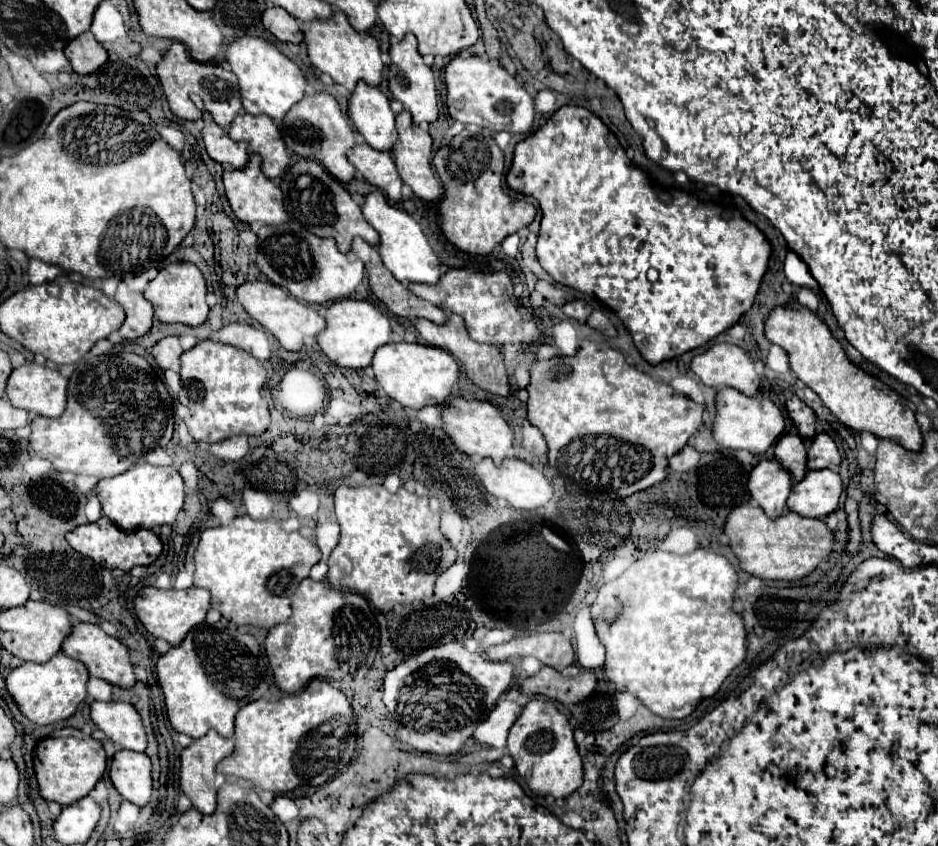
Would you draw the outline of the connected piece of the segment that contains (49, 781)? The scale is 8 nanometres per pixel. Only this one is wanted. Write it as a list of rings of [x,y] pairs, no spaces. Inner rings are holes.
[[[64,727],[56,729],[50,737],[42,739],[36,749],[34,771],[40,785],[40,795],[46,801],[56,801],[60,805],[72,805],[86,797],[106,771],[106,753],[102,743],[84,735],[80,729]]]

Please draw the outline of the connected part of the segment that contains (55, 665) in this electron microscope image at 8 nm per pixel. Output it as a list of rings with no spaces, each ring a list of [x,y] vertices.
[[[60,651],[46,663],[24,663],[24,665],[16,667],[8,675],[6,687],[8,687],[10,695],[16,699],[20,711],[30,721],[34,721],[36,725],[52,725],[52,723],[64,721],[76,713],[78,705],[86,697],[86,681],[88,681],[86,667],[80,661],[68,657]]]

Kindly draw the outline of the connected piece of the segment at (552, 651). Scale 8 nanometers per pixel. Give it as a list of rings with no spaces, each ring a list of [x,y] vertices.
[[[546,631],[546,633],[532,633],[532,635],[526,635],[526,637],[514,637],[508,643],[486,649],[486,655],[494,661],[508,661],[508,659],[534,655],[544,665],[550,665],[556,671],[564,671],[566,667],[574,665],[574,659],[576,659],[570,639],[566,639],[558,631]]]

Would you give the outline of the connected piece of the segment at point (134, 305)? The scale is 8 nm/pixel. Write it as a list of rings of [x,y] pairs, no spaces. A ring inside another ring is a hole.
[[[120,281],[116,297],[114,297],[126,311],[126,321],[120,327],[122,337],[136,339],[144,335],[152,327],[154,319],[154,307],[148,299],[144,299],[144,293],[130,291],[124,281]]]

